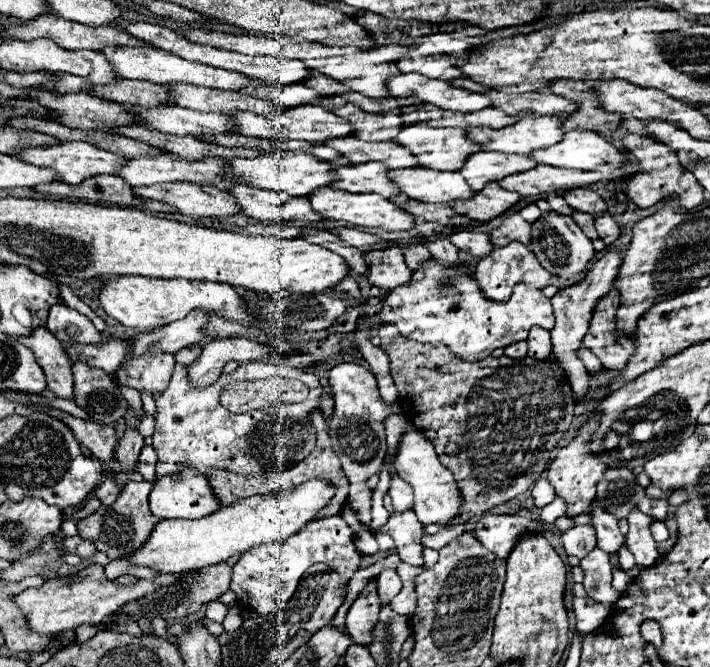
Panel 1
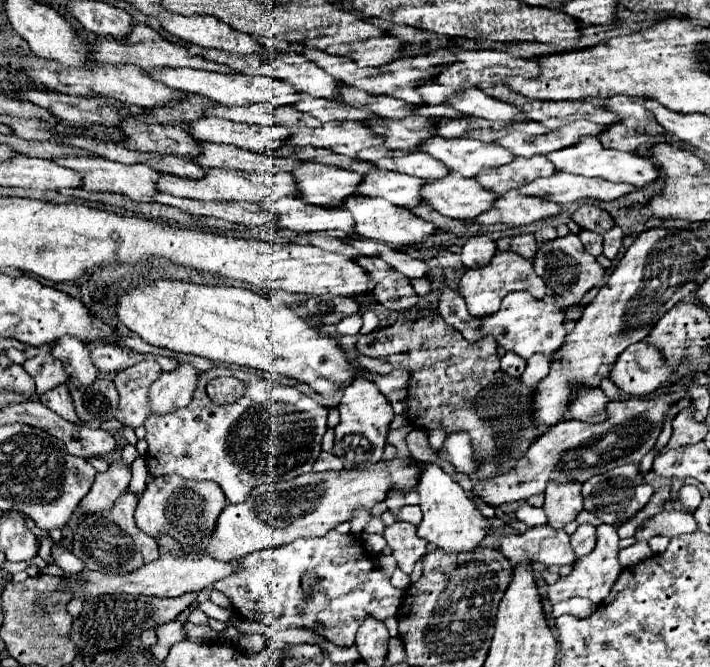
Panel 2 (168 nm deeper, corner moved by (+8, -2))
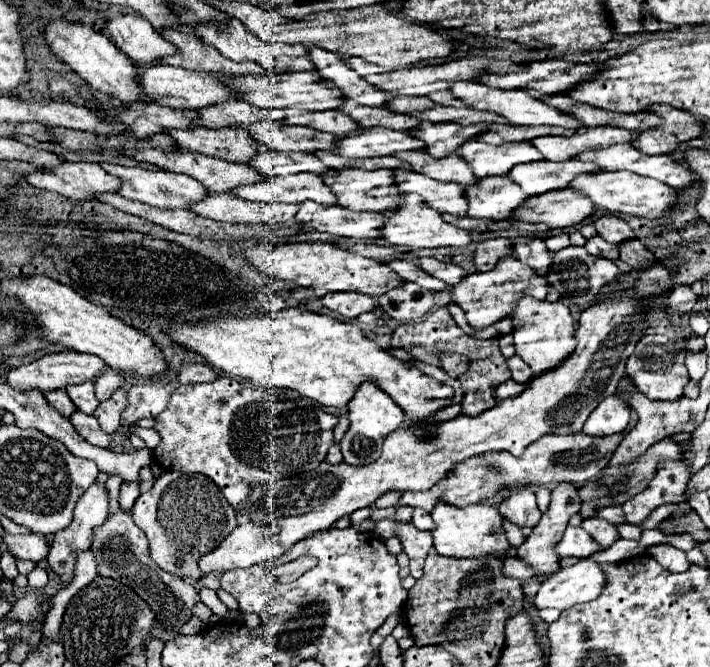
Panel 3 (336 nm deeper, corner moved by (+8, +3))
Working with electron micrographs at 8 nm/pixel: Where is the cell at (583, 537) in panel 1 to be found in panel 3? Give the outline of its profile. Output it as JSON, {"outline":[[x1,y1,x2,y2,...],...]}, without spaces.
{"outline":[[585,518,583,524,581,524,581,528,583,528,589,536,593,536,593,540,595,540,599,546,603,546,603,548,611,546,611,544,619,538,619,536,617,536,617,530,615,530,615,524,609,524,609,522,601,520,601,518]]}

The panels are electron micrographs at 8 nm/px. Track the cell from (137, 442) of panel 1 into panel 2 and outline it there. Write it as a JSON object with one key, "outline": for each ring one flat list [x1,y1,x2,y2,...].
{"outline":[[121,461,111,463,107,473,97,473,91,491,79,503,81,517,109,511,115,505,117,497,127,491,129,481,131,481,131,471,123,467]]}

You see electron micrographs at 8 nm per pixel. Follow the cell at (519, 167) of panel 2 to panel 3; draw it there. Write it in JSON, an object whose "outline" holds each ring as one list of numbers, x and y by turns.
{"outline":[[567,160,567,162,531,162,531,164,517,164,517,168,511,168,507,178,511,178,515,184,523,188,529,196,543,194,549,190,561,190,567,188,569,182,583,172,599,172,595,164,591,162,579,162,579,160]]}

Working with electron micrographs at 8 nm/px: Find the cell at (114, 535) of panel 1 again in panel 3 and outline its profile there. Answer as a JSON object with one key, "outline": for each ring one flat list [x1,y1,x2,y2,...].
{"outline":[[117,510,109,516,105,524,93,528,93,542,89,550,95,556,99,576,109,576,123,582,153,608,153,612,157,614,157,622,151,630,151,636,157,636,161,640,173,640,177,636,177,630,191,618,191,608,195,606,195,602,199,602,199,594,193,582,179,580,169,572,163,572,151,560,147,536,141,532,141,528,135,526,131,512]]}

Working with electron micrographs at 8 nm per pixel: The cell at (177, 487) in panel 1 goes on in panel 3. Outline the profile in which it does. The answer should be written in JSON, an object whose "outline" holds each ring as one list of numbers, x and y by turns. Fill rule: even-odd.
{"outline":[[163,472,151,490,143,492,137,498,137,504,131,508,133,520,135,524,147,534,149,544,151,544,151,558,167,572,183,576,183,578,199,578,199,568,197,568,197,558,199,554,211,552,231,530,235,530,237,526,237,516,235,510,231,508,231,504,227,504,227,500,223,498,219,486,209,480,203,474,183,474,183,472],[175,558,183,558,183,566,177,568,175,566]]}

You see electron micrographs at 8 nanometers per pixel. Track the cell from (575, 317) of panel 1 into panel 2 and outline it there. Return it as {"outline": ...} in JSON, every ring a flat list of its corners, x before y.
{"outline":[[579,389,571,401,571,417,585,423,603,423,607,419,609,399,601,389]]}

